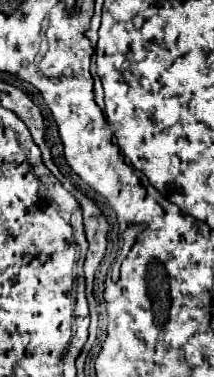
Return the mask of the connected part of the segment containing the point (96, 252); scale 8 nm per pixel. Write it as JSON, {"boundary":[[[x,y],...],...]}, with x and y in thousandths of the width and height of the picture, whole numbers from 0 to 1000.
{"boundary":[[[327,496],[327,512],[364,528],[383,560],[393,560],[393,607],[402,607],[402,634],[421,645],[402,698],[393,698],[393,724],[402,724],[402,756],[421,772],[430,745],[439,745],[439,719],[495,671],[505,586],[477,570],[477,560],[439,544],[439,533],[421,533],[402,517],[383,517],[355,496]]]}

